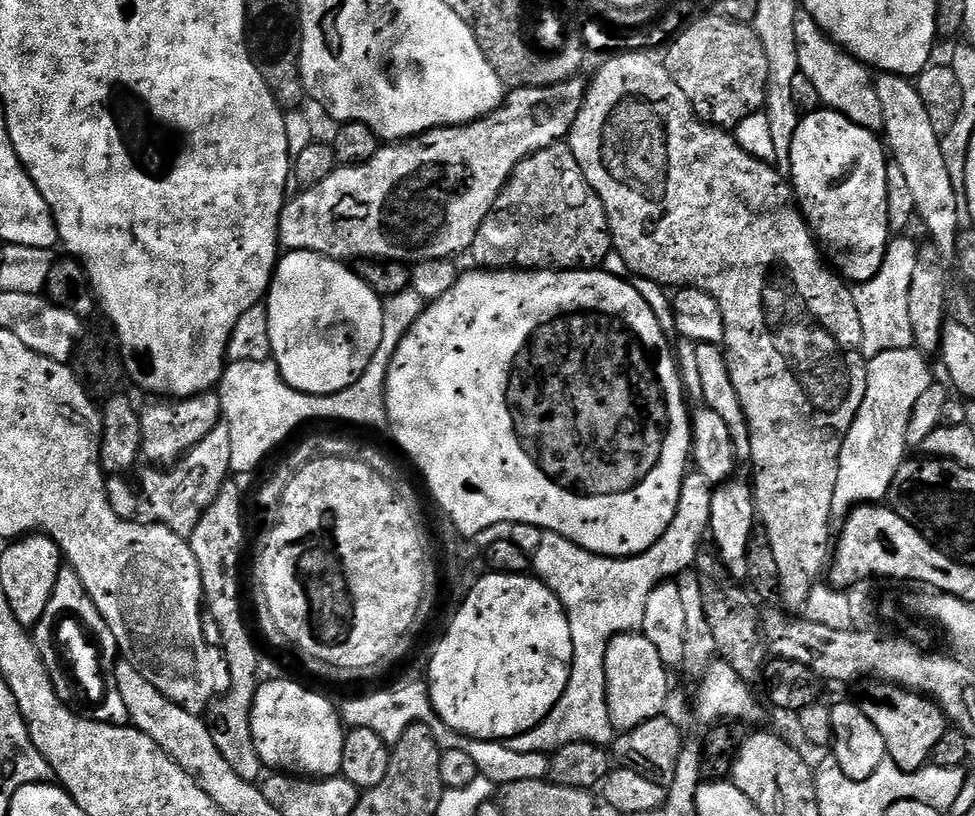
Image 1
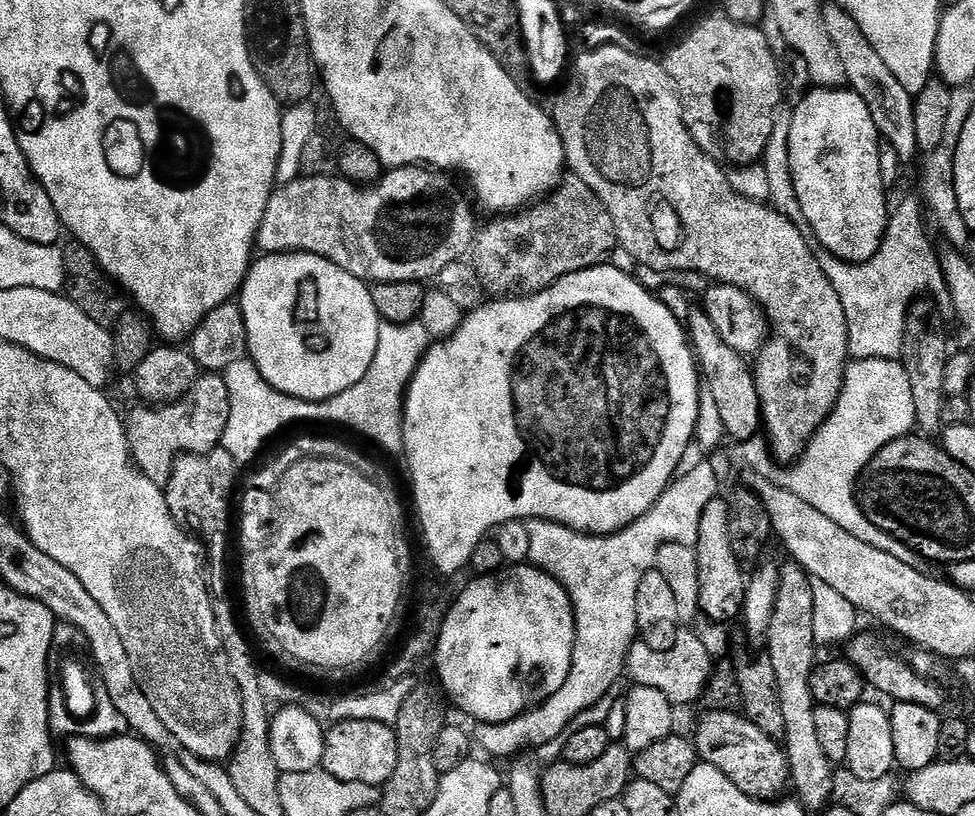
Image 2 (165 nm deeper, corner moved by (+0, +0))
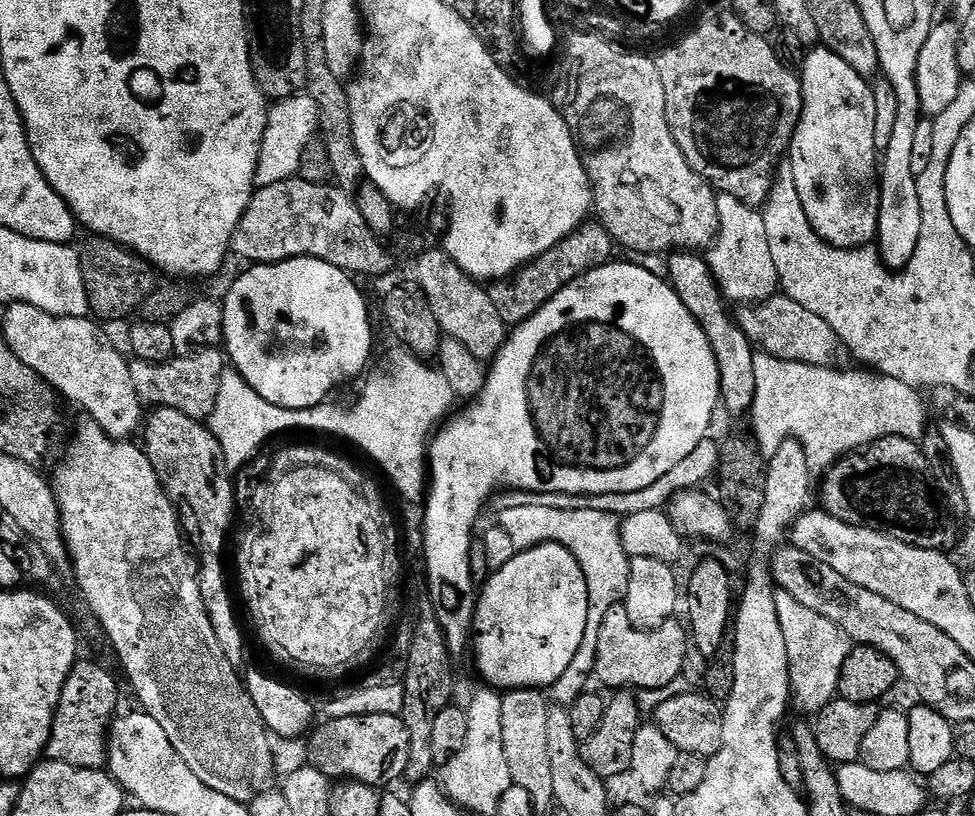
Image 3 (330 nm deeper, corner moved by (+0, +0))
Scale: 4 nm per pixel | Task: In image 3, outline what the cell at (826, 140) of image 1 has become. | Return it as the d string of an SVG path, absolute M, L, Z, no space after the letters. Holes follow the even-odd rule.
M816 46L805 55L804 67L799 69L802 86L802 114L792 135L790 163L794 170L794 186L802 198L802 210L810 226L834 248L863 248L876 239L880 213L878 183L878 151L874 144L873 85L853 70L829 48Z

